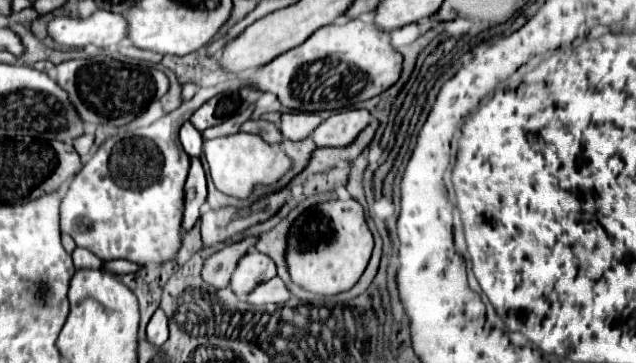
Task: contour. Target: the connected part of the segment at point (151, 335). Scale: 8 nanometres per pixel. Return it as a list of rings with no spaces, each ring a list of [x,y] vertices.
[[[161,309],[155,311],[155,315],[151,317],[149,325],[147,325],[147,341],[151,345],[163,345],[169,337],[169,329],[167,329],[167,317]]]

